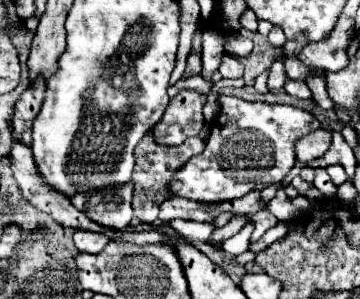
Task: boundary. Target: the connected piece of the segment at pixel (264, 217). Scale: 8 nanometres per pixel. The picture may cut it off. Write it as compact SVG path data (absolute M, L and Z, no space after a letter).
M266 208L261 209L256 213L249 214L249 217L253 220L255 227L250 238L251 244L256 242L255 240L259 240L267 230L279 223L279 220Z

